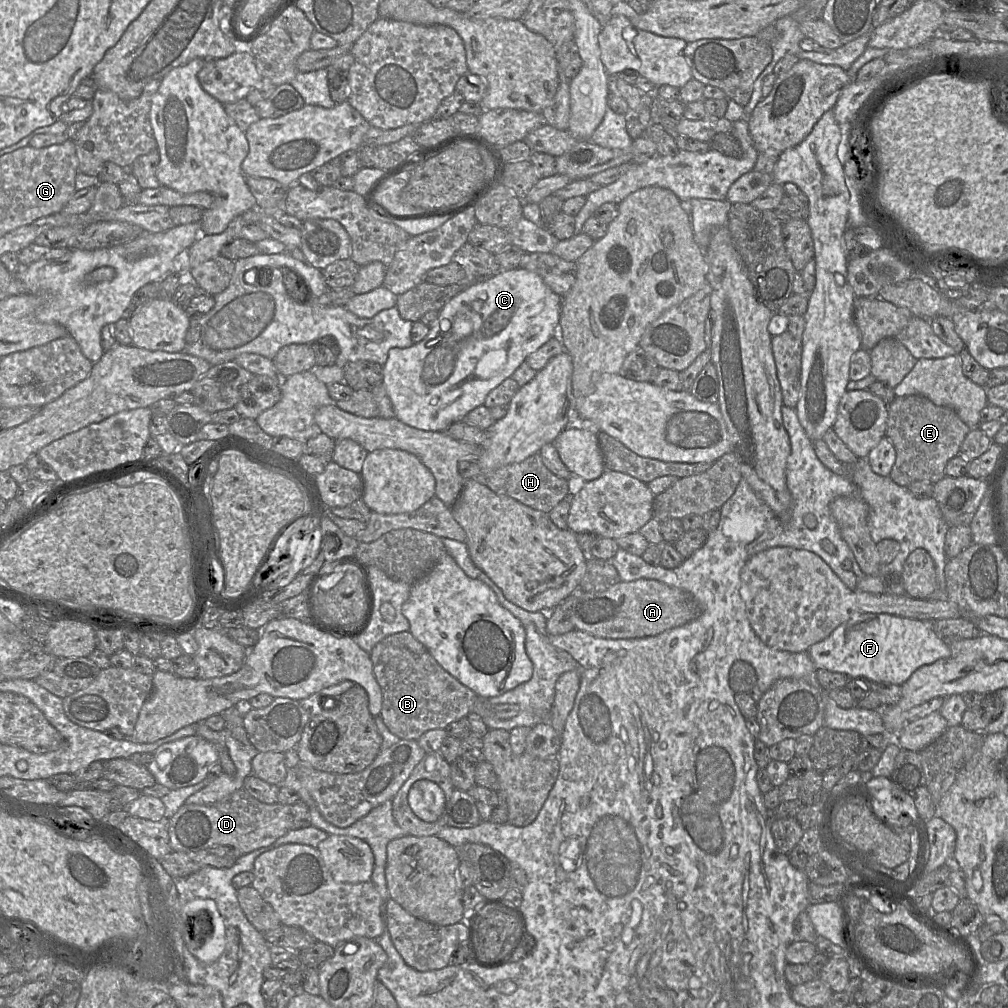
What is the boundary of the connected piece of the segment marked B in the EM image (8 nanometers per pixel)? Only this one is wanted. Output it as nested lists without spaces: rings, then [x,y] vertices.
[[[410,631],[387,636],[374,646],[370,657],[382,691],[380,716],[400,739],[417,740],[426,731],[445,729],[450,723],[467,717],[479,697],[448,673]]]

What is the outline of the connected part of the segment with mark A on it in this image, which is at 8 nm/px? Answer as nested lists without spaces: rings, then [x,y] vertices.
[[[651,579],[620,581],[602,592],[577,590],[561,603],[574,629],[608,639],[655,636],[693,621],[702,612],[688,592]]]

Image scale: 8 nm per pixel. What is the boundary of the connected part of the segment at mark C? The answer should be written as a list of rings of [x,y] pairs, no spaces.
[[[523,268],[502,270],[486,280],[474,282],[466,290],[455,295],[446,303],[439,311],[438,318],[430,325],[429,333],[422,341],[408,348],[394,347],[389,350],[388,359],[383,365],[383,383],[391,400],[395,418],[411,427],[434,432],[443,432],[450,425],[463,421],[470,411],[484,405],[486,396],[491,390],[496,388],[505,379],[512,377],[512,374],[525,361],[528,355],[535,352],[550,338],[558,336],[561,306],[562,297],[554,293],[538,274]]]

